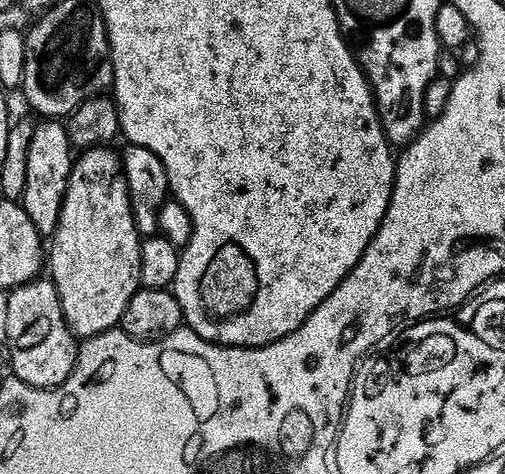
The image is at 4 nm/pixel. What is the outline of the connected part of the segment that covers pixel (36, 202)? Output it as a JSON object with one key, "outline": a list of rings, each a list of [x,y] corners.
{"outline":[[[45,120],[35,126],[34,136],[28,149],[26,190],[21,201],[30,220],[37,226],[40,235],[49,238],[59,225],[64,195],[69,186],[73,167],[73,141],[67,126],[59,120]]]}

